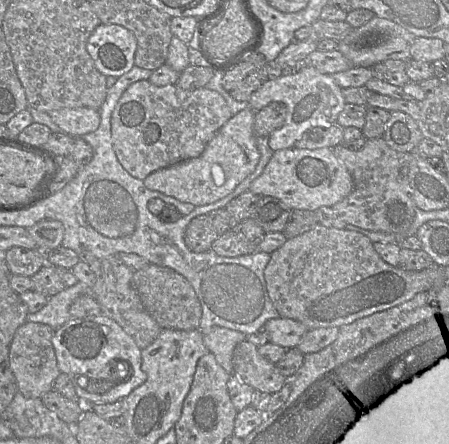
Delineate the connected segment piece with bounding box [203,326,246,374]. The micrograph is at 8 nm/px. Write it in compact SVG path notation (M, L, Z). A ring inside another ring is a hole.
M213 326L209 332L203 334L206 348L229 374L233 374L234 349L245 339L243 333L220 326Z

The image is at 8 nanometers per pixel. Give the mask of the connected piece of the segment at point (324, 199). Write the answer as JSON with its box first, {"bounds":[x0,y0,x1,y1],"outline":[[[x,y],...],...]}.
{"bounds":[249,148,353,211],"outline":[[[288,148],[274,151],[263,172],[249,187],[258,195],[279,199],[291,210],[316,211],[322,206],[332,207],[347,197],[353,180],[346,167],[336,158],[332,148]]]}

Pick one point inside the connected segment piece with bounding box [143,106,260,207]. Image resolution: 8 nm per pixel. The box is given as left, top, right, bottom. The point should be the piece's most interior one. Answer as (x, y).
(231, 155)

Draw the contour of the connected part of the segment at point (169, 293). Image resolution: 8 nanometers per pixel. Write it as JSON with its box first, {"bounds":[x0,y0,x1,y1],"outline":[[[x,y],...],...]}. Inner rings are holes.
{"bounds":[132,263,202,331],"outline":[[[149,263],[134,271],[132,280],[144,308],[162,329],[190,331],[199,328],[202,307],[192,285],[181,274],[171,268]]]}

